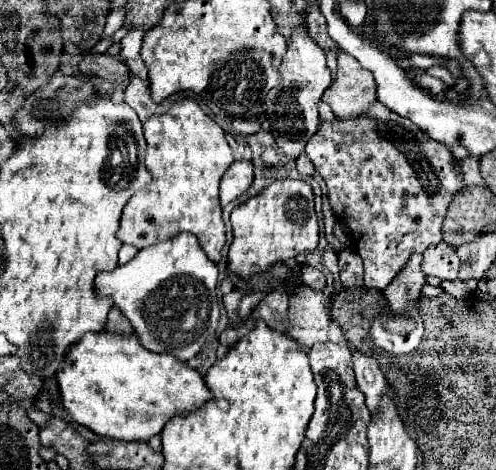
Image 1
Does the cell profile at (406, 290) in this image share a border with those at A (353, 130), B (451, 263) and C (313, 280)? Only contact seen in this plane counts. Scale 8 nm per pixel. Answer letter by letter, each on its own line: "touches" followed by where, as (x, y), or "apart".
A: touches (402, 268)
B: touches (420, 265)
C: apart

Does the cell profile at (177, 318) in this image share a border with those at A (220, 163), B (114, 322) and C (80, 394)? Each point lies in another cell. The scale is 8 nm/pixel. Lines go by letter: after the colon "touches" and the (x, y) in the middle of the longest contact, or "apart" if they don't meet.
A: touches (176, 235)
B: touches (125, 316)
C: touches (157, 352)

